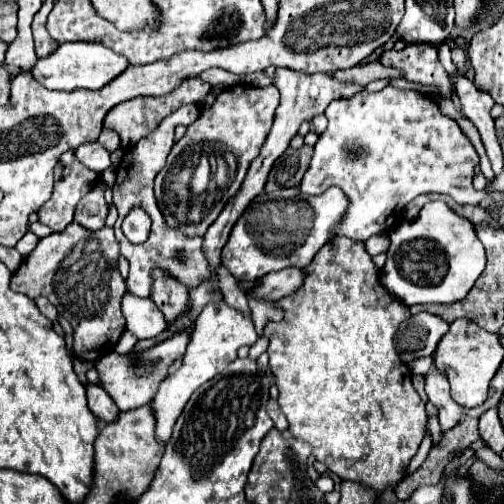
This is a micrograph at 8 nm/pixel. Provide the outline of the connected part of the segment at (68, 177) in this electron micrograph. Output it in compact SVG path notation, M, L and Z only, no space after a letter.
M74 152L62 154L62 158L58 162L58 168L54 170L54 192L52 192L52 198L36 212L40 216L40 222L46 224L46 226L50 226L54 232L62 232L72 222L76 204L94 188L96 182L98 182L98 174L94 174L90 168L82 166L74 158Z

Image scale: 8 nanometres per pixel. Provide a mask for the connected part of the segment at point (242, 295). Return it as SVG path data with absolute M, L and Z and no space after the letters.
M224 266L218 268L218 278L220 278L220 290L224 294L224 300L230 308L240 310L246 318L252 318L252 312L248 308L248 298L246 292L238 286L238 282L234 280L232 274L228 274L228 270Z

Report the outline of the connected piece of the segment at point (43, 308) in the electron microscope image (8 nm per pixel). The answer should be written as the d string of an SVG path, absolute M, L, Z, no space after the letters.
M38 298L36 304L40 306L40 312L42 312L46 318L50 318L54 324L58 322L58 310L56 310L56 308L46 300L46 298Z

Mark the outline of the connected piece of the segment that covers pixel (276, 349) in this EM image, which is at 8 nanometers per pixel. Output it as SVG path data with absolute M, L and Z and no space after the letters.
M336 236L330 240L330 244L326 244L314 258L312 264L308 264L304 268L304 280L302 286L298 290L294 290L292 294L280 298L278 302L274 302L276 308L282 308L284 318L280 322L270 320L264 326L264 336L270 340L268 346L268 356L270 356L270 372L274 374L276 386L278 386L278 404L282 414L288 420L288 430L298 438L304 440L312 446L312 454L316 460L324 462L328 466L328 470L336 476L340 476L342 480L358 480L370 488L374 488L376 492L382 492L384 486L388 484L398 484L404 478L406 466L412 460L412 456L416 454L424 432L426 432L426 410L424 410L424 402L418 396L418 392L412 386L412 372L410 368L400 360L400 356L396 354L394 348L394 334L398 330L398 326L410 318L408 306L404 302L398 302L380 282L380 270L376 268L376 264L372 262L372 256L366 252L364 242L346 238L346 236Z

